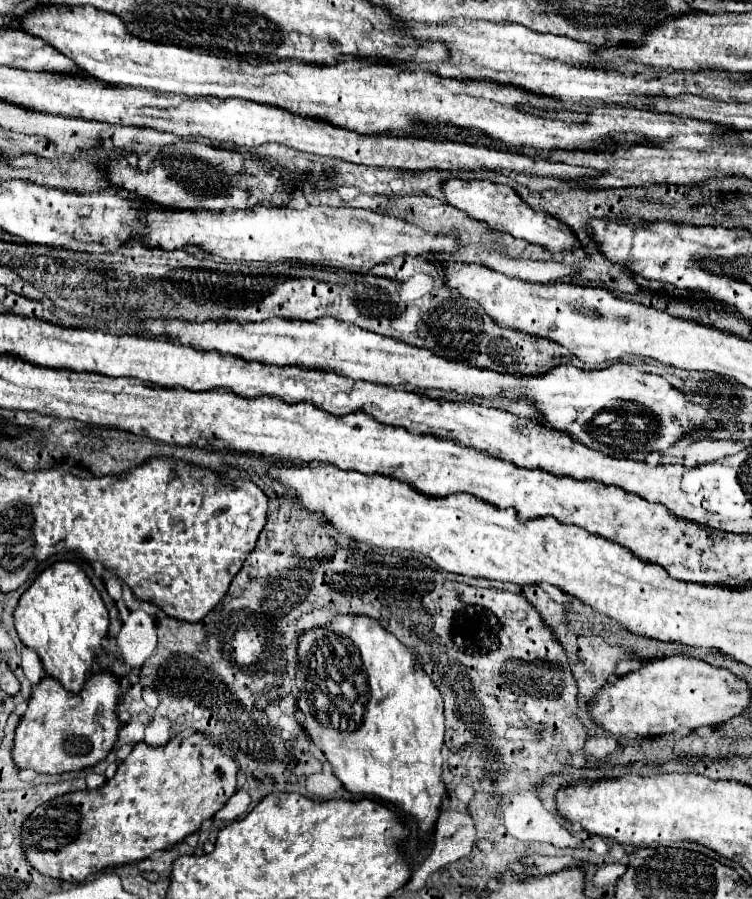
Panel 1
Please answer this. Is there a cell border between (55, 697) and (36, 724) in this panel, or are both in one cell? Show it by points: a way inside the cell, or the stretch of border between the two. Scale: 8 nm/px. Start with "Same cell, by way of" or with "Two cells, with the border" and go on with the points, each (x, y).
Same cell, by way of (45, 734)

